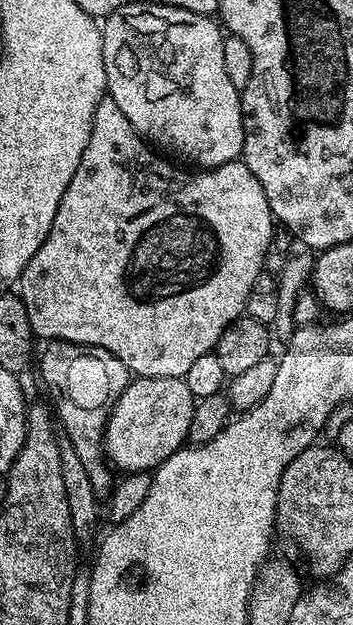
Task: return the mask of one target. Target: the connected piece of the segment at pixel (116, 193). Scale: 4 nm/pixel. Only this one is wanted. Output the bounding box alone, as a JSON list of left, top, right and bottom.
[19,96,275,378]

